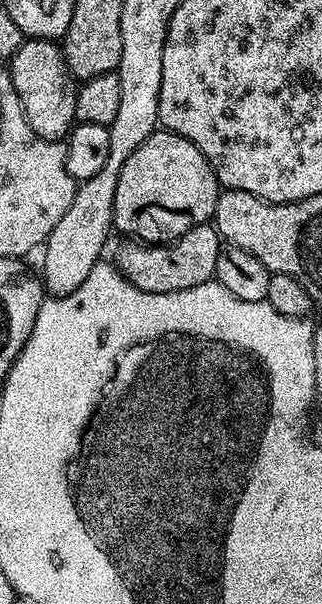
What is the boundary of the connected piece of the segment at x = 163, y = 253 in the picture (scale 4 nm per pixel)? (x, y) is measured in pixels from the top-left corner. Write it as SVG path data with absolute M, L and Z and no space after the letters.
M209 223L197 224L187 227L181 239L169 245L126 242L118 252L116 266L131 284L148 293L168 294L176 289L192 290L192 286L202 285L215 277L214 260L220 257L223 245Z

